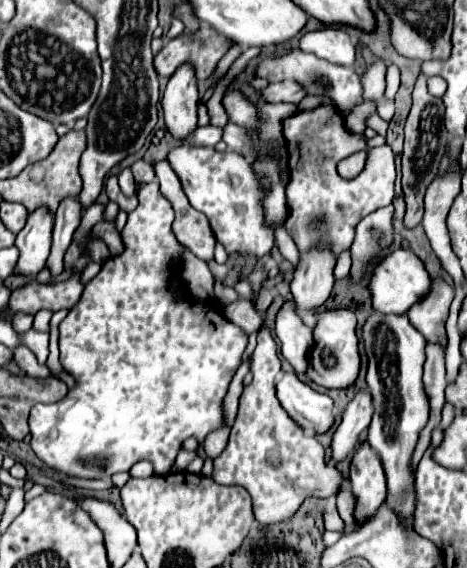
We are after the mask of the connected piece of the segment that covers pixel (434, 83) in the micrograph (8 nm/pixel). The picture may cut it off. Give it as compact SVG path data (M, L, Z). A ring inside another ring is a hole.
M433 76L433 78L429 78L427 82L429 82L429 92L431 92L433 96L441 98L441 96L445 94L445 90L447 90L447 84L445 84L445 80L443 80L443 78L439 78L439 76Z

